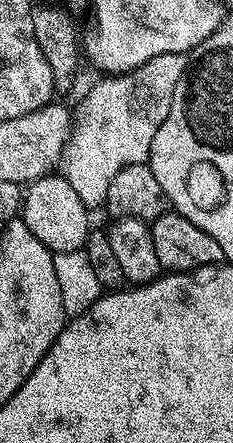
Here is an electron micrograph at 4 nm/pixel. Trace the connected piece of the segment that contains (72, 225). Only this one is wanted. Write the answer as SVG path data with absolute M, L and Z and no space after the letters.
M60 174L41 176L25 189L20 219L52 253L85 249L86 240L92 231L90 216L91 213L84 202L80 202L76 190L72 190L72 186L68 186L68 182Z

